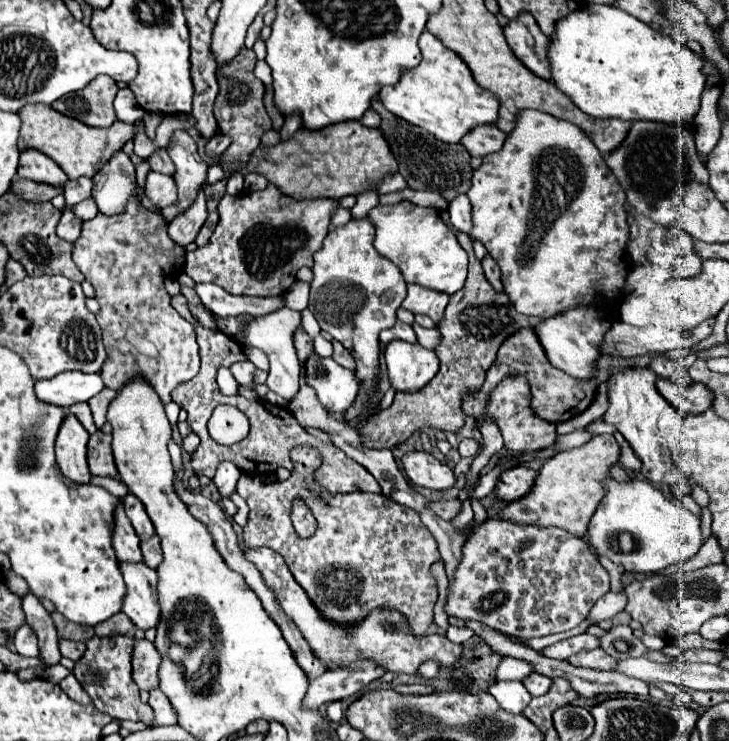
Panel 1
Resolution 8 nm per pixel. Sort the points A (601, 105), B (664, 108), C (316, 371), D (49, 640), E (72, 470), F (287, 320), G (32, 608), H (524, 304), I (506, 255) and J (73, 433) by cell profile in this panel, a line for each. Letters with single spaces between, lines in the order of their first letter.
A B
C
D G
E J
F
H I

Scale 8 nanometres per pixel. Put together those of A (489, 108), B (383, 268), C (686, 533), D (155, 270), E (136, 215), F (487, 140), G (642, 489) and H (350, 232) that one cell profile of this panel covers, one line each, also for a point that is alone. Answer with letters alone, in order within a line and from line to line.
A
B H
C G
D E
F

